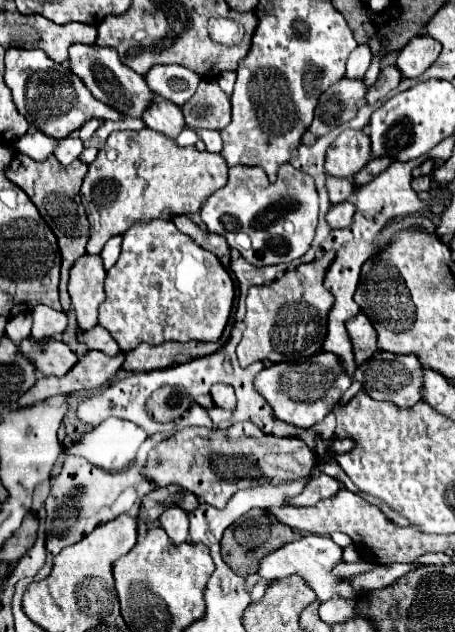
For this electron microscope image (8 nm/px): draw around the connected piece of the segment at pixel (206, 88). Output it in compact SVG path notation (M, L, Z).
M203 80L197 94L181 106L189 128L223 130L231 120L229 98L219 88L217 80Z

